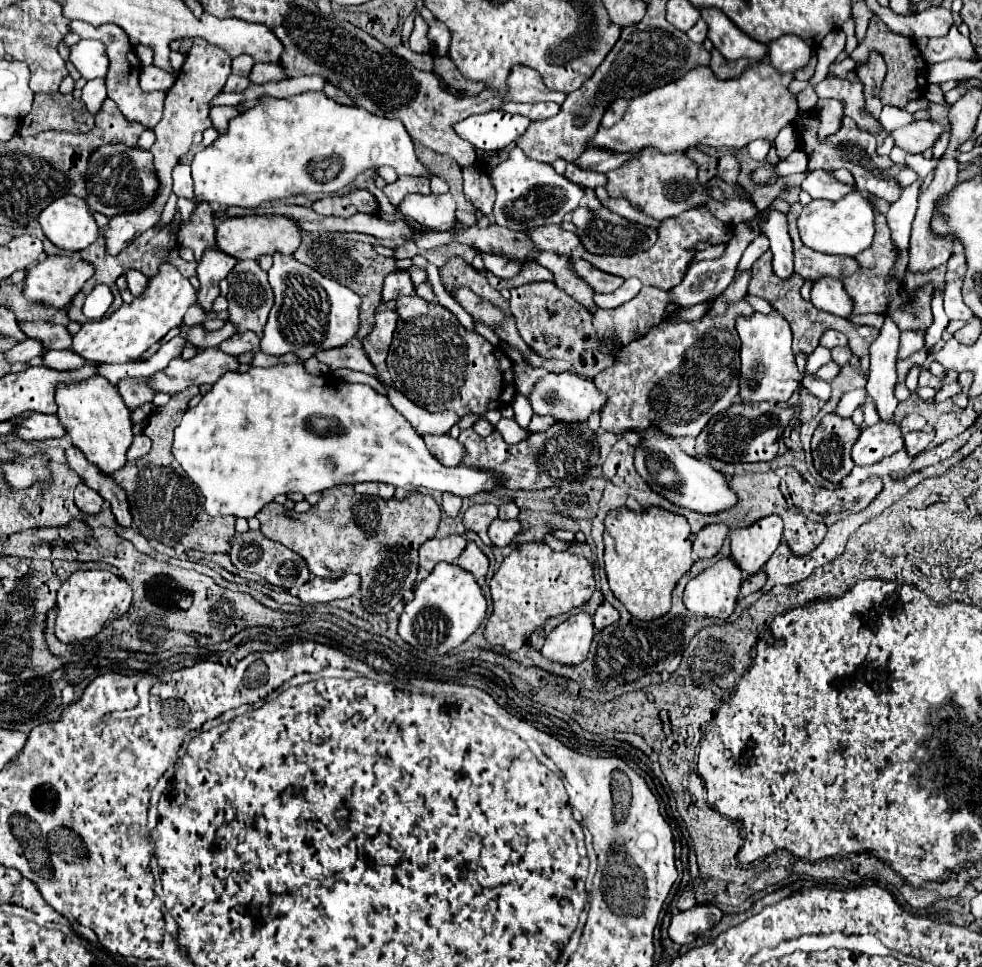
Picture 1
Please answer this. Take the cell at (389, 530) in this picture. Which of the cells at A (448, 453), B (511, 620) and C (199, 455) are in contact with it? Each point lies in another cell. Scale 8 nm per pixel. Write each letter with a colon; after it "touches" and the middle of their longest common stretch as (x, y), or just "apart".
A: apart
B: apart
C: touches (338, 485)

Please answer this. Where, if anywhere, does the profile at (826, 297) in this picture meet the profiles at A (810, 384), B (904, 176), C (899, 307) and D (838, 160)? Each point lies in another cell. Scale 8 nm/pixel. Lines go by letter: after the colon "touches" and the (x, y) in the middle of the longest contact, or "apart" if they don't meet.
A: apart
B: apart
C: touches (849, 295)
D: apart

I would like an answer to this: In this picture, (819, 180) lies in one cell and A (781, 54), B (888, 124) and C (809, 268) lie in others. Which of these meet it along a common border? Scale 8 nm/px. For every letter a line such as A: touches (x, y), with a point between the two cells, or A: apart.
A: apart
B: apart
C: apart

